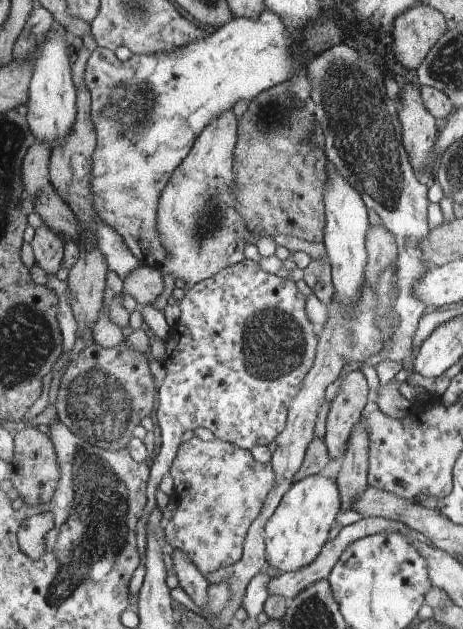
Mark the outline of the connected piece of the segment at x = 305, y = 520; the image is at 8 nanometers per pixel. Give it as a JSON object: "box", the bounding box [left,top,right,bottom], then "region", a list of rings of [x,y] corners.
{"box":[265,473,341,573],"region":[[[316,473],[294,483],[265,528],[269,564],[284,573],[312,564],[323,552],[340,511],[341,492],[337,481]]]}

